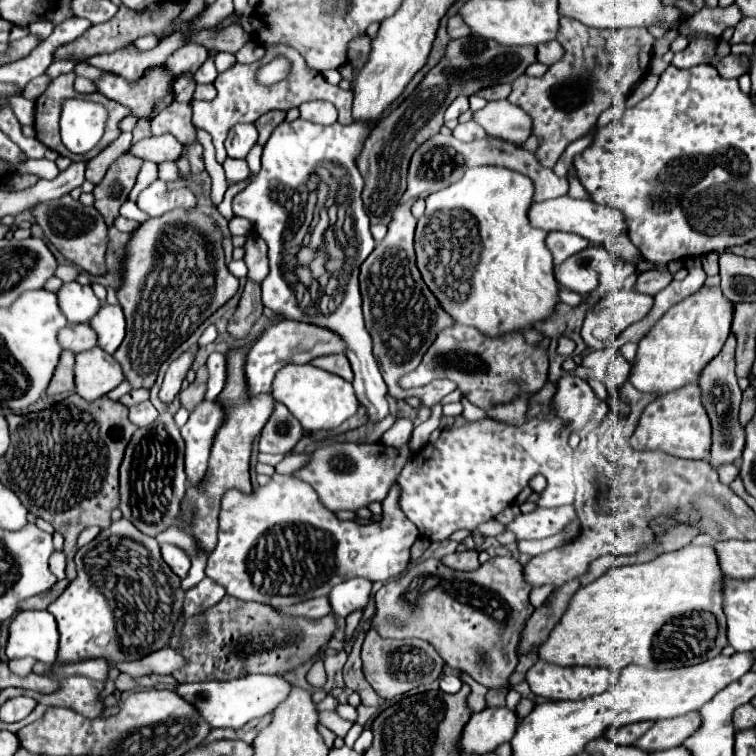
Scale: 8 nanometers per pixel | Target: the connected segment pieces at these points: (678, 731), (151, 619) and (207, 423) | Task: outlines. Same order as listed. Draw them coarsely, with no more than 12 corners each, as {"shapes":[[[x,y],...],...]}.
{"shapes":[[[698,711],[660,719],[636,747],[648,753],[682,745],[700,727]],[[116,521],[50,603],[60,659],[108,669],[182,617],[154,537]],[[202,401],[180,429],[188,481],[202,481],[212,437],[224,421],[216,401]]]}

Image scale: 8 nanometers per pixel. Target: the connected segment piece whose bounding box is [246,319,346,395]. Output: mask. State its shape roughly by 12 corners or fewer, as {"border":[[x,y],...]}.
{"border":[[284,319],[246,357],[250,393],[268,393],[288,363],[346,353],[320,325]]}

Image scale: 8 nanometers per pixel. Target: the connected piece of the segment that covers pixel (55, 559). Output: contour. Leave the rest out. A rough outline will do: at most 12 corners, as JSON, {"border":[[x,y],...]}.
{"border":[[56,551],[50,571],[58,579],[66,579],[66,557]]}

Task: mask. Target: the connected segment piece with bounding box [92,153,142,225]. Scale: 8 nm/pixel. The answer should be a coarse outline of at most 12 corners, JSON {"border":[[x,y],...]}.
{"border":[[122,153],[94,187],[108,225],[136,183],[142,159]]}

